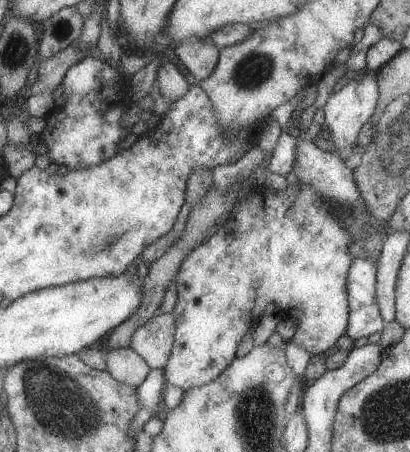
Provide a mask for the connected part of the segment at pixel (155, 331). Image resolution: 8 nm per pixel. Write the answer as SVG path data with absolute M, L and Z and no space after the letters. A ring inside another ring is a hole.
M172 313L152 316L130 336L130 348L151 369L162 369L168 360L174 342L174 318Z

